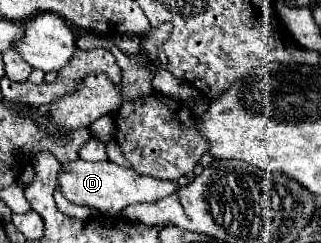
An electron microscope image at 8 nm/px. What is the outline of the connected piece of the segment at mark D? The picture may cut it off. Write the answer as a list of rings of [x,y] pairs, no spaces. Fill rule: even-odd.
[[[82,159],[66,163],[62,167],[62,171],[58,173],[58,185],[68,201],[72,201],[76,205],[94,207],[102,213],[118,213],[124,207],[134,205],[134,203],[154,203],[180,189],[180,185],[176,181],[162,181],[162,179],[154,179],[148,175],[140,175],[134,169],[116,165],[112,161],[88,163]]]

